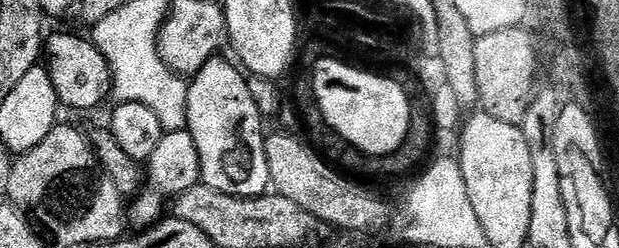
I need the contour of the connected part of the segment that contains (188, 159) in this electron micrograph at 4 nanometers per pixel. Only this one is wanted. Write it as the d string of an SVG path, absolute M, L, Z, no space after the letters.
M189 131L166 132L164 138L155 146L155 154L147 161L147 187L132 197L127 208L127 220L134 229L152 228L167 212L165 199L176 198L181 192L199 183L203 176L203 162L199 158L197 138Z

